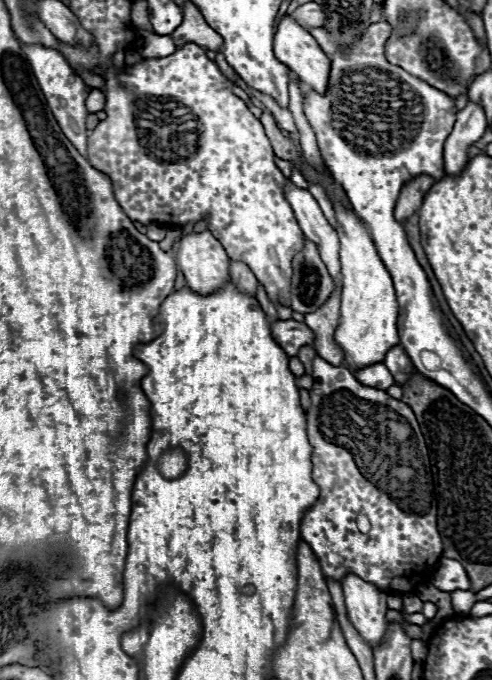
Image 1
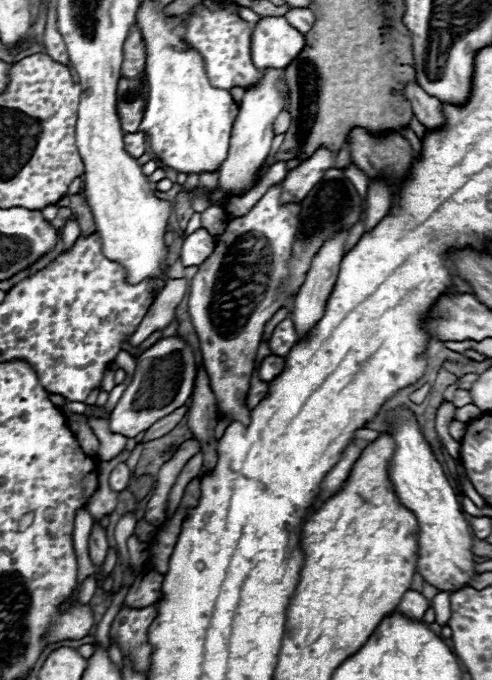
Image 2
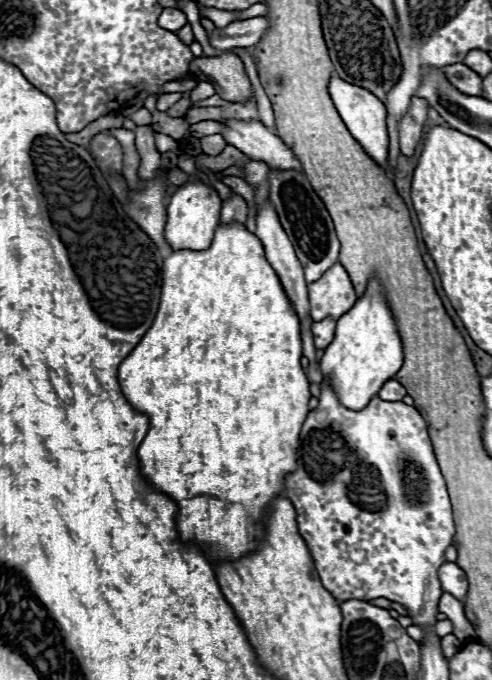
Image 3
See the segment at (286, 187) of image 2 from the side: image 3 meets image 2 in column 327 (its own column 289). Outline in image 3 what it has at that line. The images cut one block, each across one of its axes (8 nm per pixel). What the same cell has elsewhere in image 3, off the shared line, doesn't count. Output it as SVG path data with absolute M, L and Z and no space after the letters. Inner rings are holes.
M230 120L224 122L228 130L222 134L228 144L236 146L250 160L266 162L270 170L298 170L302 172L302 164L294 158L292 150L274 136L260 122L240 122Z

